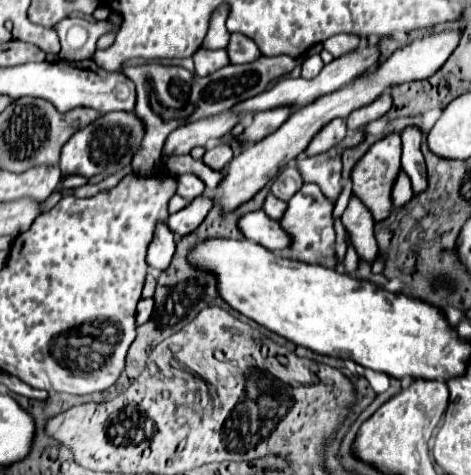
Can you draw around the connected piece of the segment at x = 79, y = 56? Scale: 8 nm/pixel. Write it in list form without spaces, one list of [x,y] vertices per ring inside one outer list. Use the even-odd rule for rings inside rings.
[[[66,17],[54,25],[54,31],[58,33],[62,45],[60,59],[82,61],[82,59],[92,59],[98,37],[108,31],[118,31],[118,25],[112,25],[110,21],[88,23],[84,19]]]

